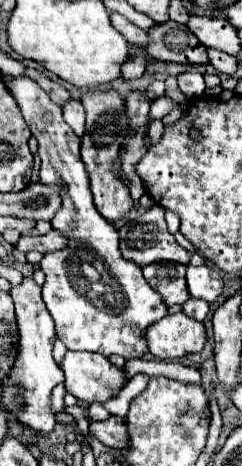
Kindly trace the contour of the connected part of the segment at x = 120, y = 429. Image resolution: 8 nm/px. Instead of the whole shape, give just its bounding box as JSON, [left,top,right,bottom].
[89,415,127,447]

